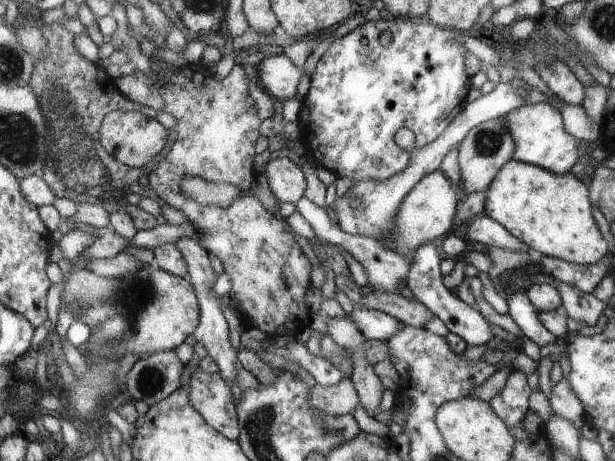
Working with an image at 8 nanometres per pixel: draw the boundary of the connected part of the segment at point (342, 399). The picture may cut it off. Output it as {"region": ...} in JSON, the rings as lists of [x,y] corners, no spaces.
{"region":[[[347,377],[331,386],[313,385],[311,402],[322,413],[335,415],[353,414],[360,403],[355,385]]]}

